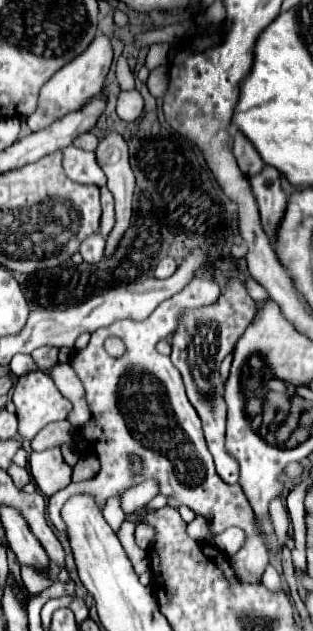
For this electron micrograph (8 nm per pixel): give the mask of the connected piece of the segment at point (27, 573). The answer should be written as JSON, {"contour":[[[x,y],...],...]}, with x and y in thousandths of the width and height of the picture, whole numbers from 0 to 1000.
{"contour":[[[67,895],[67,914],[77,932],[96,941],[131,938],[147,930],[169,926],[182,918],[179,902],[166,902],[166,899],[160,899],[150,908],[153,911],[128,911],[118,905],[109,905],[109,902]]]}

